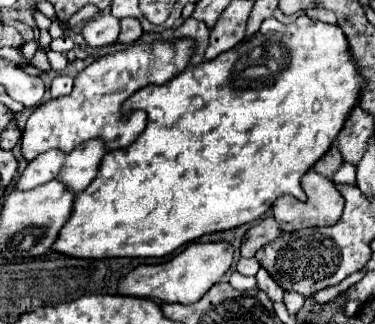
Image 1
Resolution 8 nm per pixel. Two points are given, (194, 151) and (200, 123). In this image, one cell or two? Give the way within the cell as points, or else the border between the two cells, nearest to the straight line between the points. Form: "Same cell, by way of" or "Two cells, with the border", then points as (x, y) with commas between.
Same cell, by way of (196, 137)

